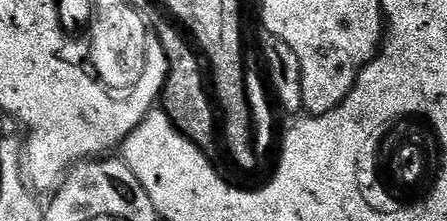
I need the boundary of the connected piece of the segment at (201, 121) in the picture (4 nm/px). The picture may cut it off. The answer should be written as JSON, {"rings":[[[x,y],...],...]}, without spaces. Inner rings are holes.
{"rings":[[[177,28],[174,29],[157,30],[156,33],[157,44],[162,45],[166,52],[166,75],[160,94],[160,105],[170,117],[170,122],[197,149],[210,155],[213,154],[214,149],[214,133],[216,137],[216,109],[212,104],[211,94],[208,92],[208,81],[204,76],[204,65],[199,54],[192,48],[191,42]]]}

